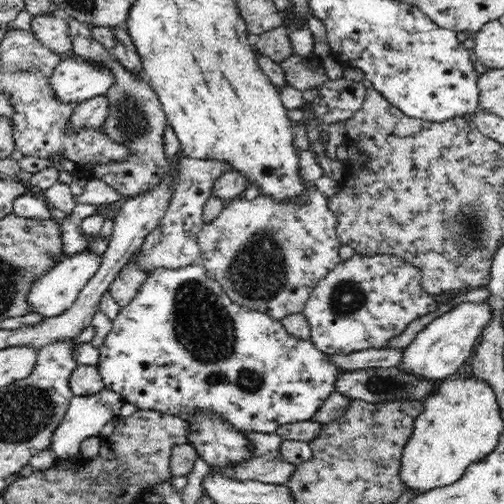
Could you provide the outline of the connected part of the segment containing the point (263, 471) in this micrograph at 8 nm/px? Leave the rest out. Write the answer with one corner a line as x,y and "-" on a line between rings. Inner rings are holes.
254,456
251,460
244,461
238,468
210,469
212,475
220,473
240,481
258,481
266,484
286,485
294,476
296,465
284,460
265,460
263,457

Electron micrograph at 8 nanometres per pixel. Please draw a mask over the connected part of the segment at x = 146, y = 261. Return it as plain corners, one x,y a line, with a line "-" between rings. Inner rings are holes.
185,157
176,164
177,182
172,199
168,204
165,216
160,224
139,246
142,256
138,258
138,265
145,267
148,272
157,268
176,270
183,266
200,263
201,250
197,243
200,230
204,227
205,204
212,193
215,183
230,170
228,163
222,159
196,159

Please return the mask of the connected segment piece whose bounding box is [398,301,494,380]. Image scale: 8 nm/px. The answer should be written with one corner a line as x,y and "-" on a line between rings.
487,301
463,302
448,312
436,317
416,335
415,339
404,348
404,358
398,366
404,371
420,375
427,379
446,379
456,374
458,368
470,356
483,330
491,324
494,308

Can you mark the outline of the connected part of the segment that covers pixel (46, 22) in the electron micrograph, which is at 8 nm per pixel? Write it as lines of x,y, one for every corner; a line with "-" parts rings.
60,13
33,16
31,31
46,48
56,54
66,54
72,48
69,24

